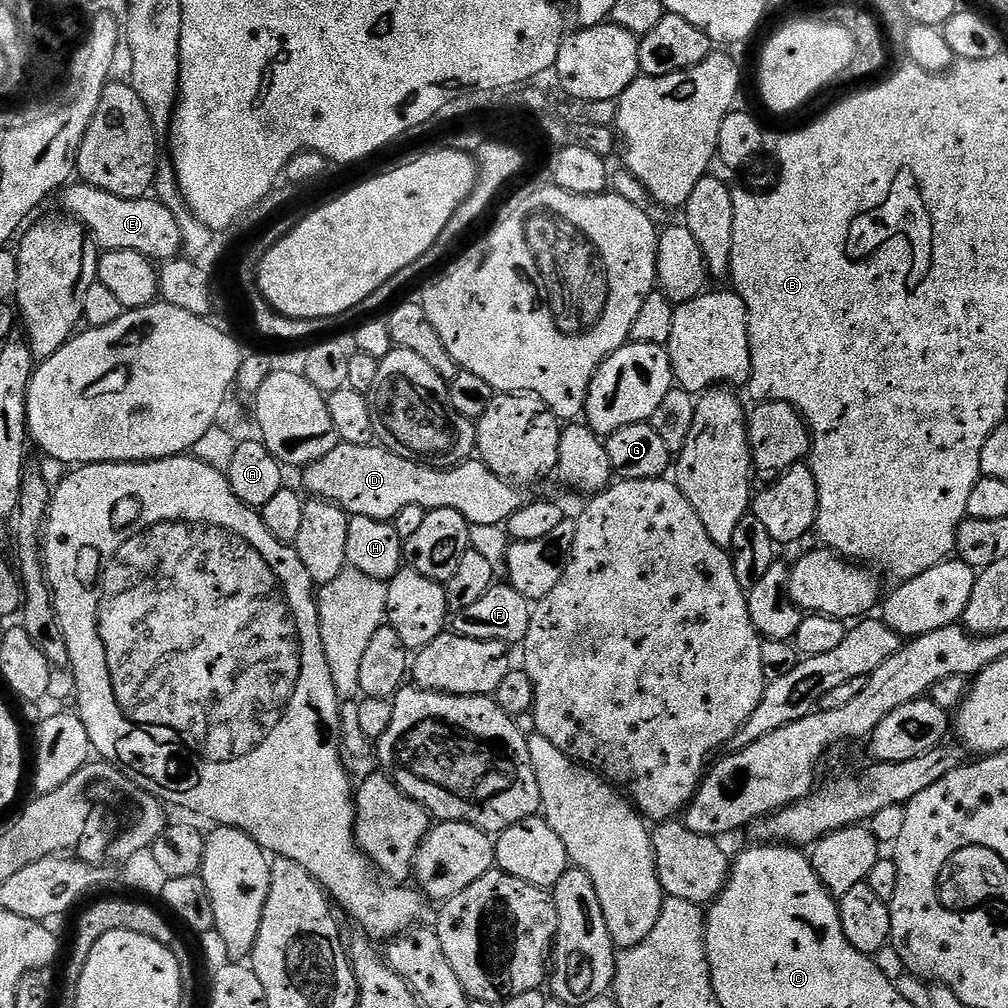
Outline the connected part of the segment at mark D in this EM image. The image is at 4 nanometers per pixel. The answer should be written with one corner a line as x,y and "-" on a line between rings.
341,442
326,454
326,458
318,458
318,462
307,465
303,472
303,491
309,497
328,500
349,517
392,522
398,510
405,506
422,506
426,510
458,510
469,525
492,528
495,524
503,525
526,503
525,497
520,497
521,489
517,485
507,484
476,458
466,460
456,468
431,468
410,462
383,446
354,446

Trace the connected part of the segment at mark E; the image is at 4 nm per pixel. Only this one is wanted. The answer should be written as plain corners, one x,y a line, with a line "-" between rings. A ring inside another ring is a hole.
83,182
65,187
63,211
76,217
101,249
134,250
153,262
175,260
181,255
184,239
175,214
156,198
127,200

